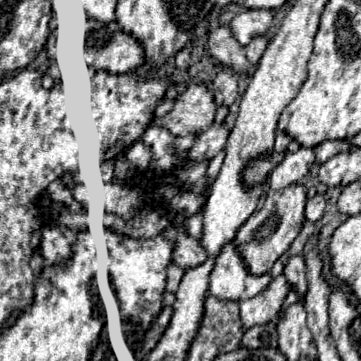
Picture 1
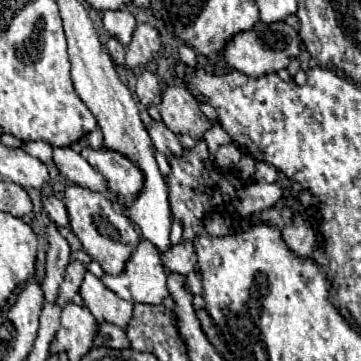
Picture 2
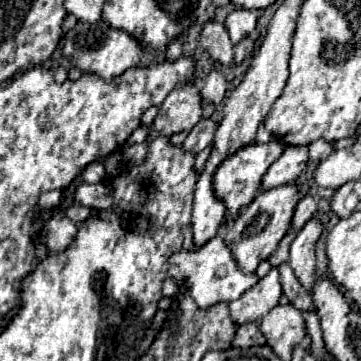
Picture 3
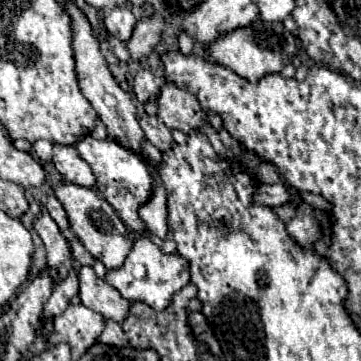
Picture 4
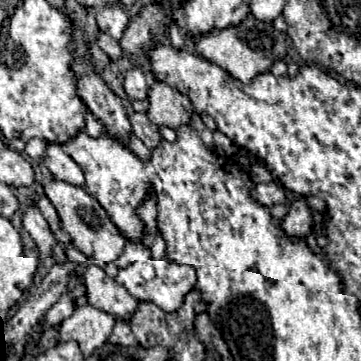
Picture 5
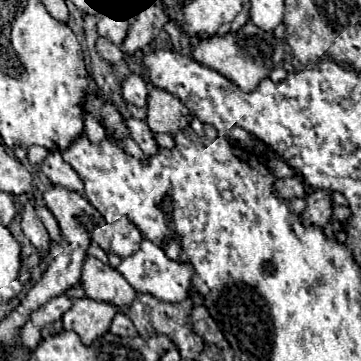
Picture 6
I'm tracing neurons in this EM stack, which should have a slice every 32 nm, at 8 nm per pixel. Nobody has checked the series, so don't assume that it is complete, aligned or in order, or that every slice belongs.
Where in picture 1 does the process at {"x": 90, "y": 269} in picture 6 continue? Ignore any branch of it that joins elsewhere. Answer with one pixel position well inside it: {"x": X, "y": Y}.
{"x": 260, "y": 310}

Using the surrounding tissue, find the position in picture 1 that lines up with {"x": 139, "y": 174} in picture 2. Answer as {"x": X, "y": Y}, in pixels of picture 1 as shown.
{"x": 240, "y": 171}

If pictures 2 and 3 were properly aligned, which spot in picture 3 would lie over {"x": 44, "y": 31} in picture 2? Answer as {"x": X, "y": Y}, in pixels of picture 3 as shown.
{"x": 316, "y": 31}

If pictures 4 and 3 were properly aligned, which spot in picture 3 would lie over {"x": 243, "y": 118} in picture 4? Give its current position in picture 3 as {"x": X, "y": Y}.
{"x": 117, "y": 118}

